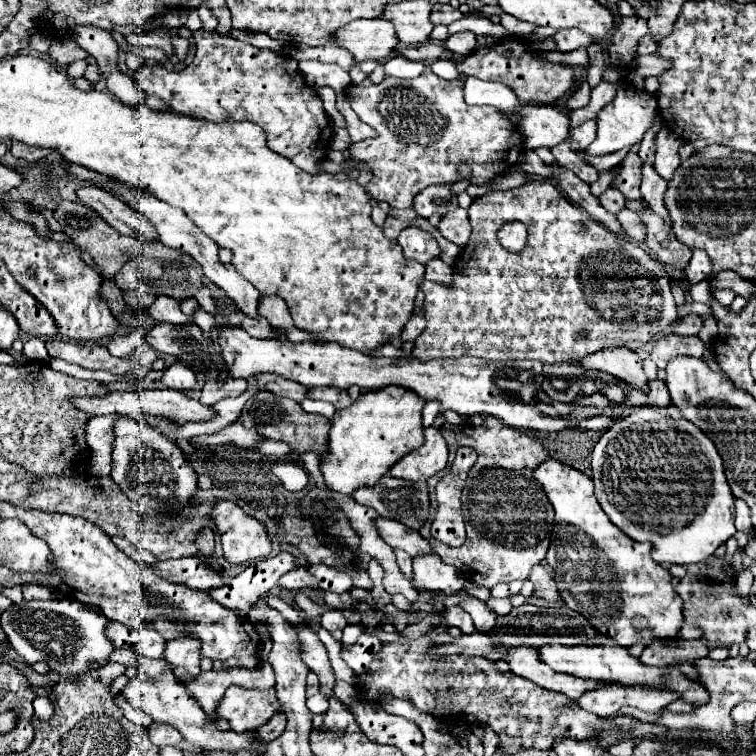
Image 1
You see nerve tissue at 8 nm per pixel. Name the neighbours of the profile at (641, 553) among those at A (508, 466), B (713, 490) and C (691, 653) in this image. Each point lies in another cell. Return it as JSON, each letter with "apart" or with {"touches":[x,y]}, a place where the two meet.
{"A":{"touches":[550,504]},"B":{"touches":[622,530]},"C":{"touches":[661,641]}}

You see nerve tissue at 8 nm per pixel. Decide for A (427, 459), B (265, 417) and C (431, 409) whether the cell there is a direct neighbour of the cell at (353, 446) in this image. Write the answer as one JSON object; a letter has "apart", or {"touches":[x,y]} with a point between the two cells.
{"A":{"touches":[408,452]},"B":{"touches":[327,438]},"C":{"touches":[421,414]}}

